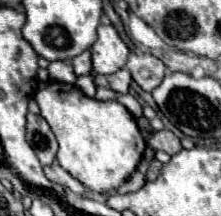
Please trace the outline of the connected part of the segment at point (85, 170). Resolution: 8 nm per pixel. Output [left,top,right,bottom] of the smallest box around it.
[34,80,146,192]

